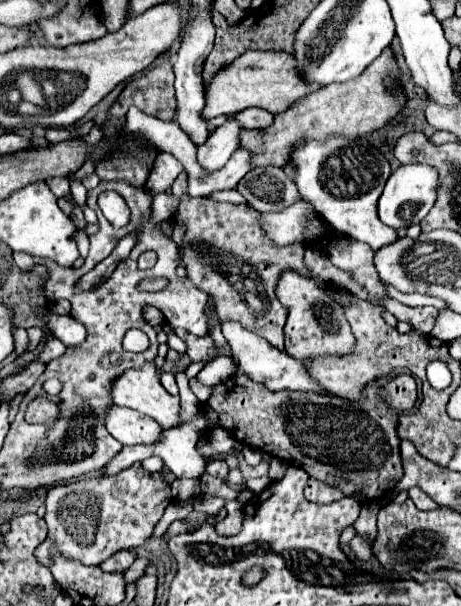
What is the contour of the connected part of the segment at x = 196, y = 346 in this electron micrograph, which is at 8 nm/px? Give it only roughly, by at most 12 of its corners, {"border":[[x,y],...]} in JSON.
{"border":[[176,330],[188,346],[192,362],[212,356],[214,342],[210,336],[198,338]]}

